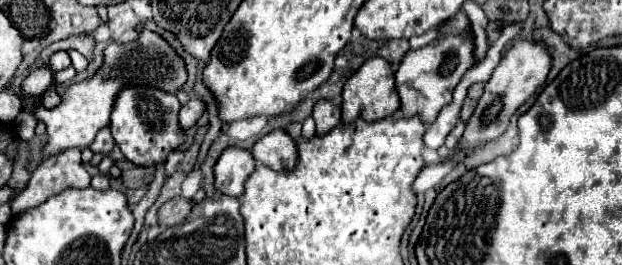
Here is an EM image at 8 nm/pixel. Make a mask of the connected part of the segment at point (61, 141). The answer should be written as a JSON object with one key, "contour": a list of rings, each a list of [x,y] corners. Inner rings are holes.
{"contour":[[[143,29],[135,41],[121,45],[111,43],[103,55],[105,57],[99,71],[89,79],[73,83],[63,93],[61,103],[55,109],[37,109],[37,121],[43,121],[47,129],[45,155],[57,155],[69,147],[89,147],[97,131],[101,131],[101,127],[109,127],[113,99],[117,99],[121,87],[149,85],[175,95],[187,81],[187,69],[181,55],[159,33],[153,33],[149,29]]]}

